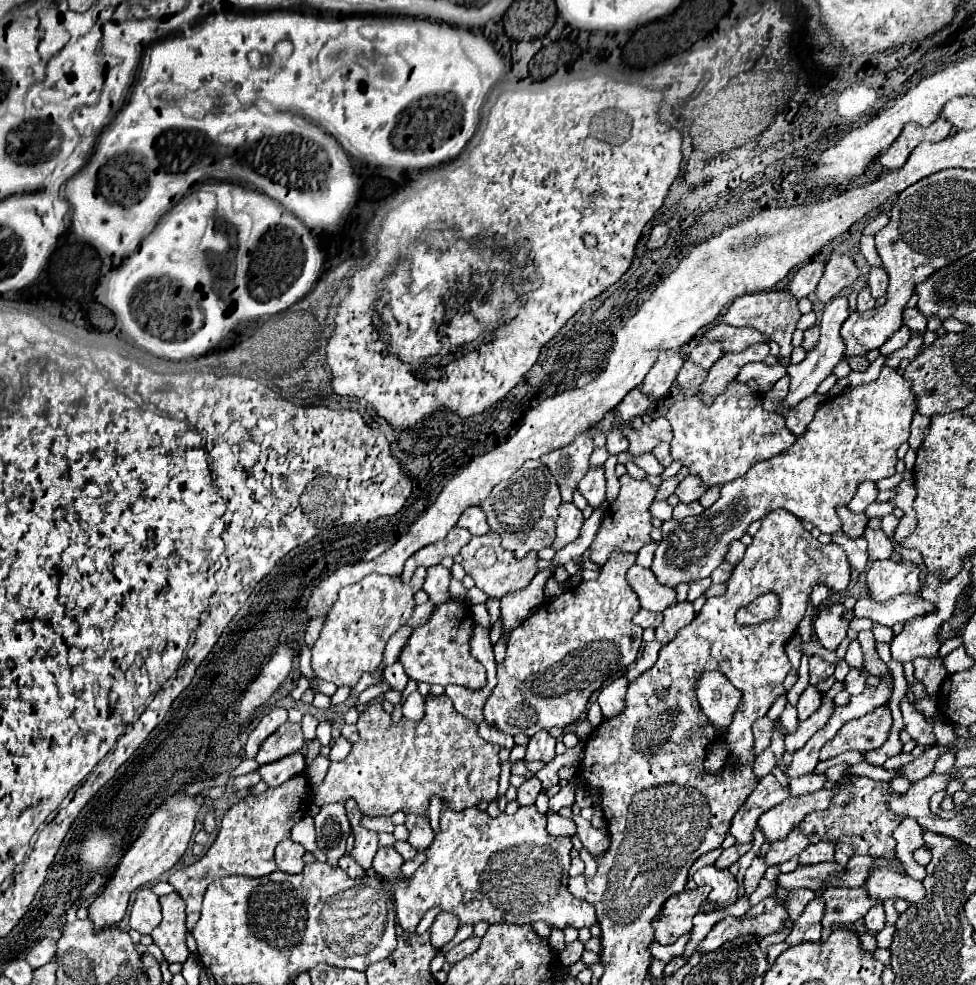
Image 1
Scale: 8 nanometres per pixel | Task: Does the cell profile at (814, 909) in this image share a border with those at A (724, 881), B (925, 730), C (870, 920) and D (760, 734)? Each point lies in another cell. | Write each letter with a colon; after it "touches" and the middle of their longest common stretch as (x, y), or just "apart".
A: apart
B: apart
C: apart
D: apart

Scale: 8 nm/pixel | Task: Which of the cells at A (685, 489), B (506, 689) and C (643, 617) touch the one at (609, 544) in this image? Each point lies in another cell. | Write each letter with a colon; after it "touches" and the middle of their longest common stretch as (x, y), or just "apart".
A: apart
B: touches (615, 550)
C: apart

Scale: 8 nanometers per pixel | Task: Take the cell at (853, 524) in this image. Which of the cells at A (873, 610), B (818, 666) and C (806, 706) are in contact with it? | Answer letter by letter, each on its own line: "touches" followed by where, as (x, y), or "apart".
A: apart
B: apart
C: apart

